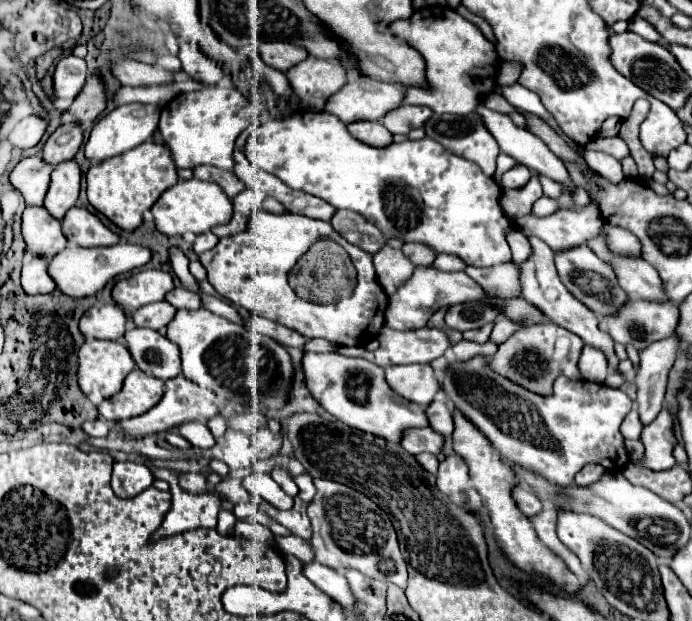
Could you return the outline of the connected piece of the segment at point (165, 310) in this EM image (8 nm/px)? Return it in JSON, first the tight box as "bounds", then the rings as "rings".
{"bounds":[132,300,176,330],"rings":[[[160,300],[160,302],[146,304],[146,306],[138,308],[132,314],[132,322],[134,322],[134,326],[160,330],[174,318],[174,314],[176,314],[176,308],[172,304],[168,304],[166,300]]]}

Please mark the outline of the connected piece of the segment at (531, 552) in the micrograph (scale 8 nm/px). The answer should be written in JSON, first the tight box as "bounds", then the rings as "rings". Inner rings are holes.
{"bounds":[452,410,582,594],"rings":[[[454,410],[454,434],[452,434],[452,440],[454,440],[454,450],[466,460],[468,468],[470,468],[470,478],[476,486],[476,490],[480,492],[482,500],[484,500],[484,506],[488,510],[488,516],[494,524],[494,534],[500,542],[500,548],[504,550],[504,554],[524,572],[528,574],[542,574],[542,576],[548,576],[556,586],[560,586],[562,590],[574,594],[582,588],[582,584],[578,582],[578,578],[568,570],[568,566],[556,556],[552,554],[536,536],[530,520],[518,510],[516,502],[512,500],[510,496],[510,490],[512,486],[516,486],[516,478],[512,476],[514,472],[510,470],[510,466],[506,462],[500,460],[500,454],[496,454],[496,450],[492,448],[492,444],[484,438],[484,434],[472,424],[468,422],[458,410]]]}

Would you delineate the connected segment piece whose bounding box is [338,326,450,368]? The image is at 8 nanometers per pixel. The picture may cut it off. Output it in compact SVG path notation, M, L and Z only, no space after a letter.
M384 326L378 334L378 342L380 342L380 346L374 352L368 352L366 348L340 348L338 352L346 354L346 356L362 356L362 358L372 360L374 364L386 368L392 364L428 364L434 358L440 358L446 352L446 348L450 348L450 338L440 328L420 328L420 330L412 330L412 332L398 332L398 330Z

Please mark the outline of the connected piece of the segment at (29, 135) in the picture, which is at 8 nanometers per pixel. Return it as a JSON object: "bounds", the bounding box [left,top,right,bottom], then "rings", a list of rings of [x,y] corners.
{"bounds":[10,116,48,148],"rings":[[[28,116],[16,124],[16,128],[10,132],[10,142],[16,148],[32,148],[40,142],[42,134],[46,132],[48,120],[40,116]]]}

